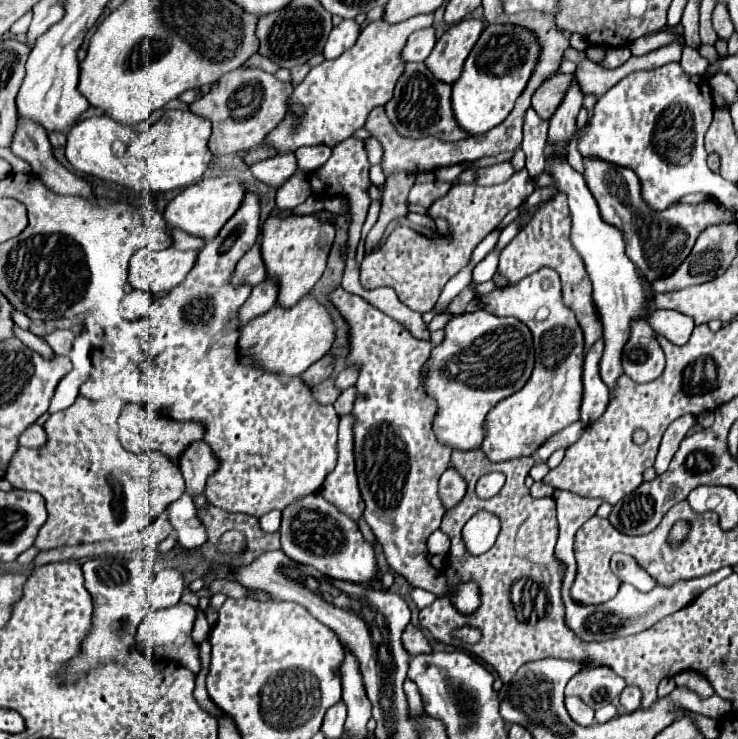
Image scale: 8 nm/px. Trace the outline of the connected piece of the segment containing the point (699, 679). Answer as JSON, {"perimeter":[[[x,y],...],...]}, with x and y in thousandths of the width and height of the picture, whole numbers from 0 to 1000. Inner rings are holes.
{"perimeter":[[[938,907],[921,909],[919,915],[913,915],[913,923],[919,931],[932,931],[943,936],[949,945],[959,945],[959,938],[969,938],[959,920],[951,912],[938,909]]]}

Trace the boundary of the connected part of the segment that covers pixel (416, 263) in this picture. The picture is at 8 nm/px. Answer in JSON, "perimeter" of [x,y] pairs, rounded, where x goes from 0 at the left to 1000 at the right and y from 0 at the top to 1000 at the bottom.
{"perimeter":[[[713,227],[696,233],[691,244],[672,252],[612,252],[612,257],[599,265],[599,271],[591,271],[580,284],[583,298],[591,298],[593,292],[607,300],[607,317],[593,317],[591,309],[577,309],[591,319],[569,317],[558,309],[537,309],[512,338],[493,349],[488,360],[491,387],[496,392],[528,387],[537,392],[542,409],[547,409],[553,417],[569,425],[585,419],[604,382],[634,360],[650,325],[721,260],[724,244],[715,238]]]}

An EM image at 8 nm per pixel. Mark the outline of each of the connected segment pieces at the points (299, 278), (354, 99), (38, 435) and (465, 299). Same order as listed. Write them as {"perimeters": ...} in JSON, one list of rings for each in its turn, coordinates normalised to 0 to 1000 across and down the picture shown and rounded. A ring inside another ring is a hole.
{"perimeters":[[[[393,292],[385,298],[363,295],[355,309],[355,355],[360,373],[377,382],[377,411],[382,417],[396,417],[409,406],[425,384],[434,379],[444,338],[453,327],[453,303],[431,300],[425,292]]],[[[566,19],[556,27],[547,27],[545,32],[523,32],[520,27],[512,27],[493,35],[477,65],[472,65],[455,81],[439,81],[436,87],[425,89],[417,103],[398,119],[390,141],[409,143],[412,154],[398,157],[398,152],[390,149],[377,173],[371,173],[358,187],[358,198],[371,200],[374,208],[388,208],[398,206],[407,198],[453,198],[455,192],[474,187],[480,176],[493,171],[496,157],[504,146],[520,143],[528,135],[534,114],[547,92],[547,84],[539,76],[553,49],[566,38],[580,38],[585,30],[588,19]]],[[[43,574],[41,579],[35,579],[27,593],[24,593],[27,604],[35,604],[35,606],[54,606],[60,598],[62,598],[62,585],[57,576],[51,574]]],[[[631,390],[631,392],[626,392],[626,395],[615,403],[606,415],[604,422],[615,425],[626,424],[640,406],[642,406],[642,398],[637,395],[637,390]]]]}

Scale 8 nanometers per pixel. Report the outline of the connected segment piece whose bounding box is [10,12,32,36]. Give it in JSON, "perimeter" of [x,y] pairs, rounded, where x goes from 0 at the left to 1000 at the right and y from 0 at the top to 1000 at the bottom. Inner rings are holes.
{"perimeter":[[[35,16],[35,19],[33,19],[27,27],[22,27],[22,30],[16,32],[14,46],[16,46],[16,49],[24,49],[24,46],[35,43],[35,41],[41,38],[41,27],[43,27],[43,16]]]}

